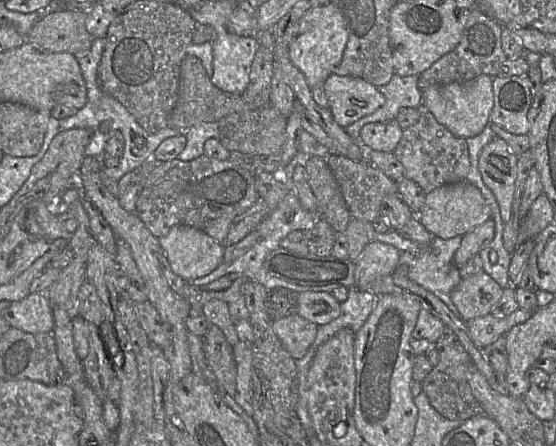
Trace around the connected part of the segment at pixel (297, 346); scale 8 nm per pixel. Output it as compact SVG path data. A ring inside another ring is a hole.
M298 314L272 321L272 329L294 360L301 359L314 342L318 326Z

